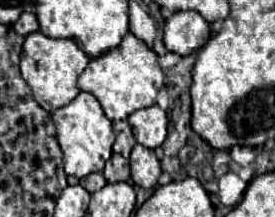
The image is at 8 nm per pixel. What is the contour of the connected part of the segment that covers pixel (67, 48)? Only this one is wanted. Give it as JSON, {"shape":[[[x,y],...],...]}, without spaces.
{"shape":[[[33,32],[23,42],[23,54],[21,54],[21,74],[23,80],[29,84],[35,102],[53,114],[53,110],[69,104],[77,94],[77,78],[89,64],[89,58],[85,52],[75,44],[75,40],[55,40],[47,38],[41,32]]]}

